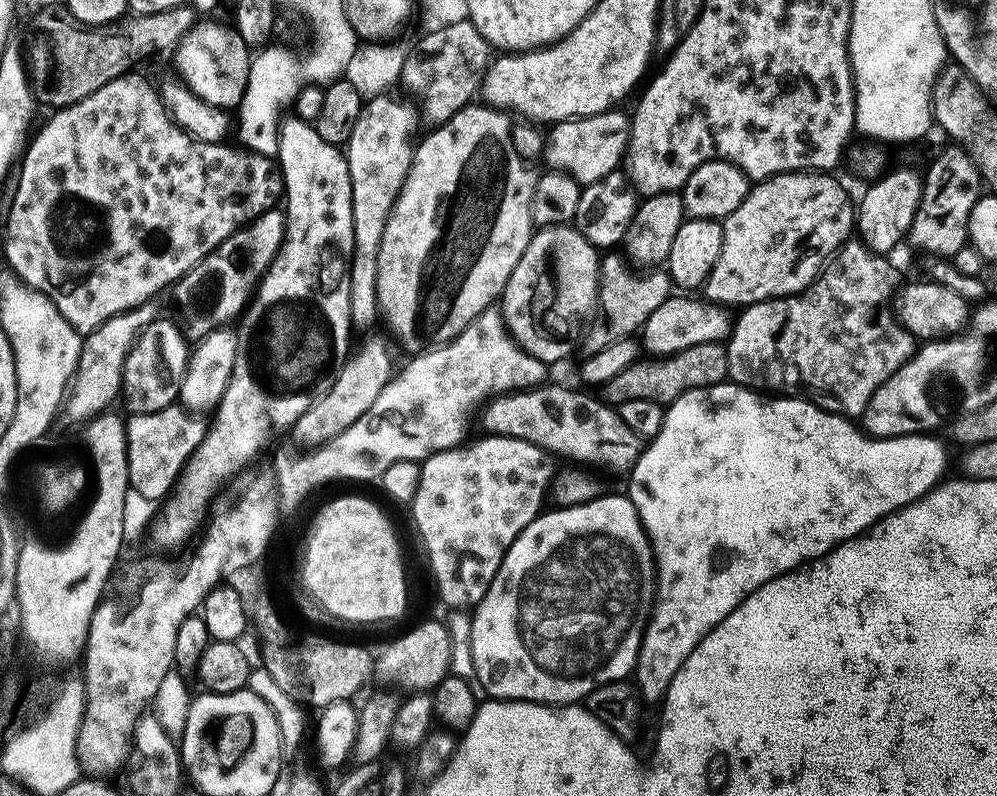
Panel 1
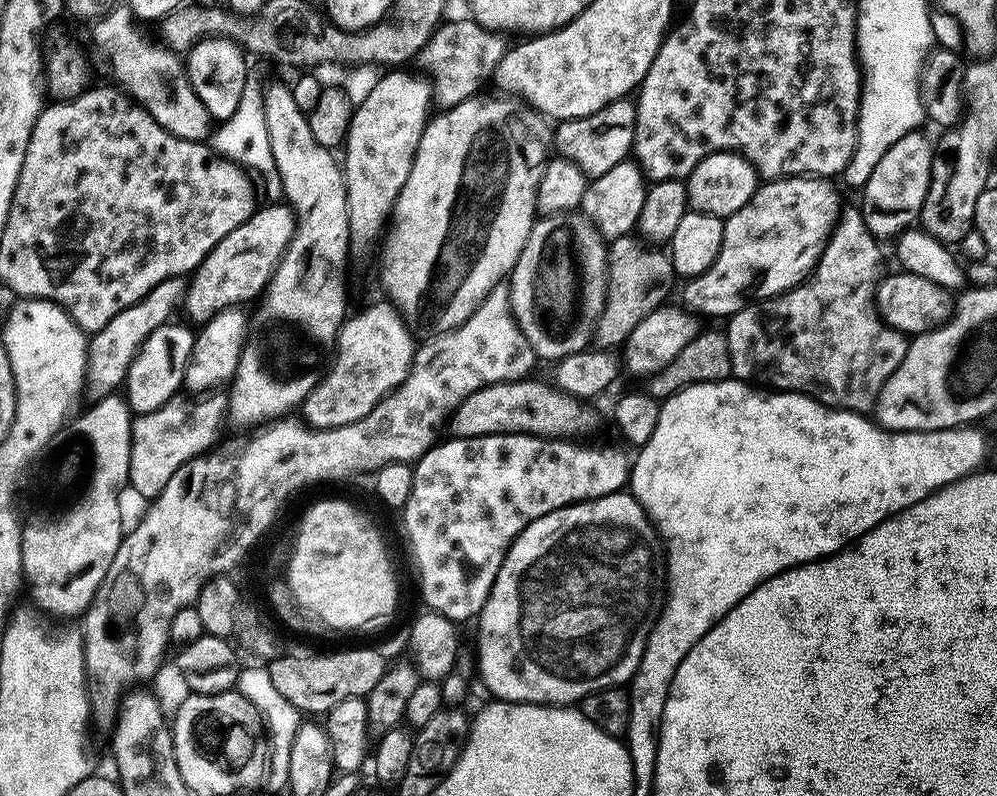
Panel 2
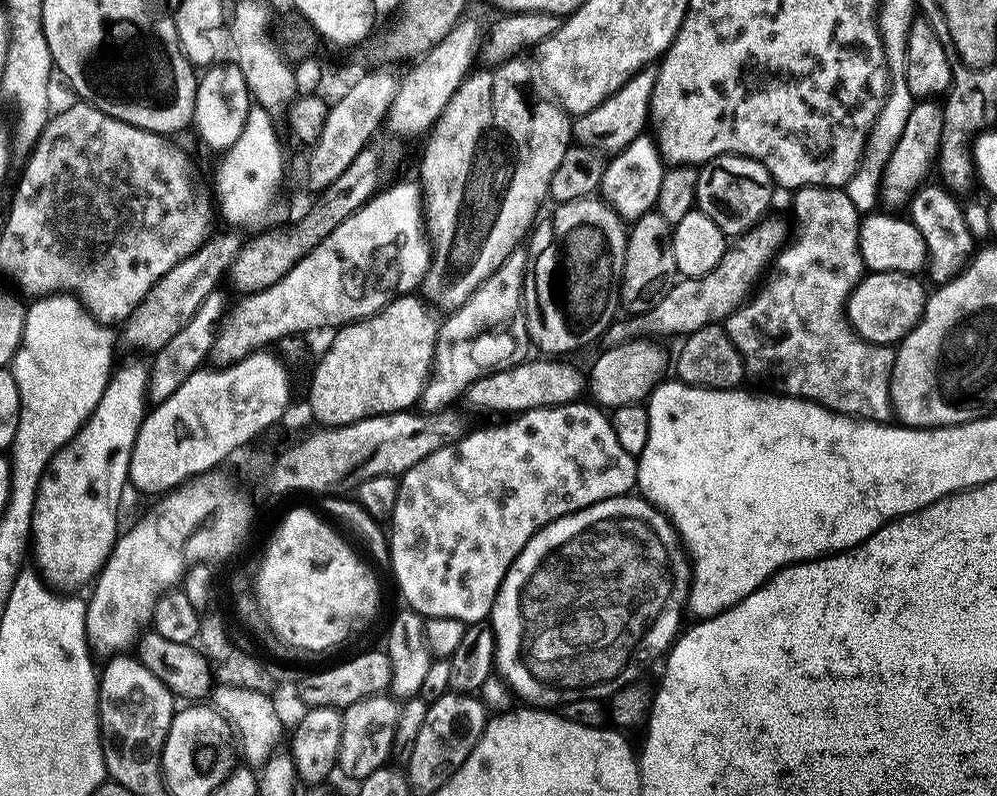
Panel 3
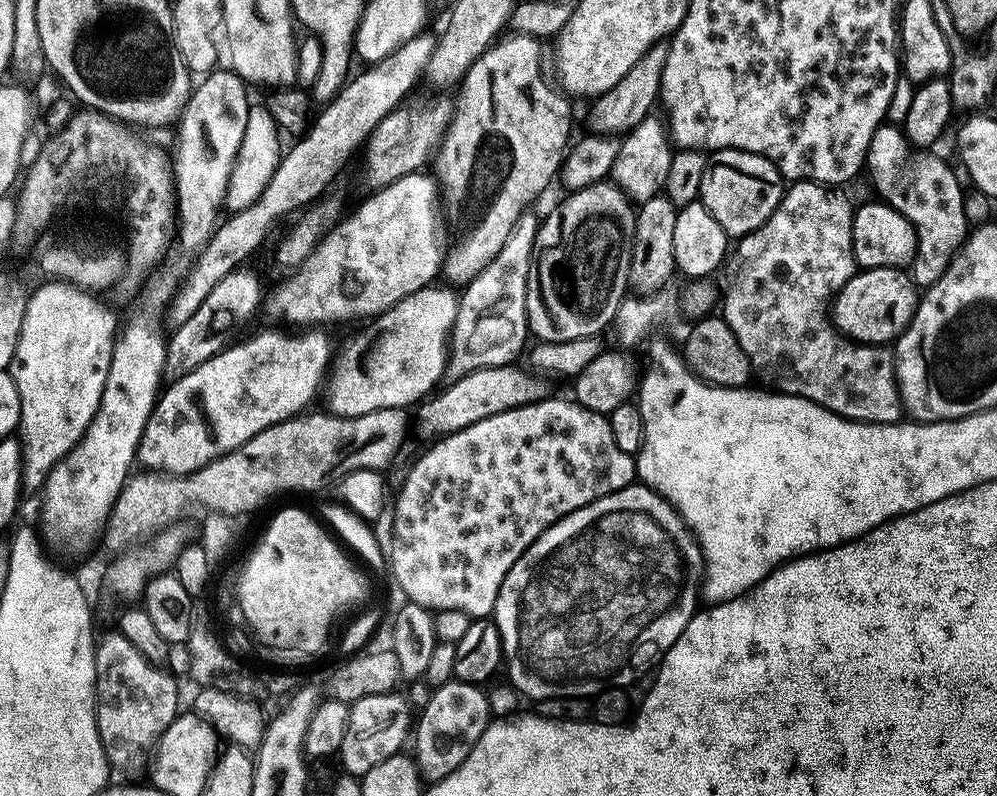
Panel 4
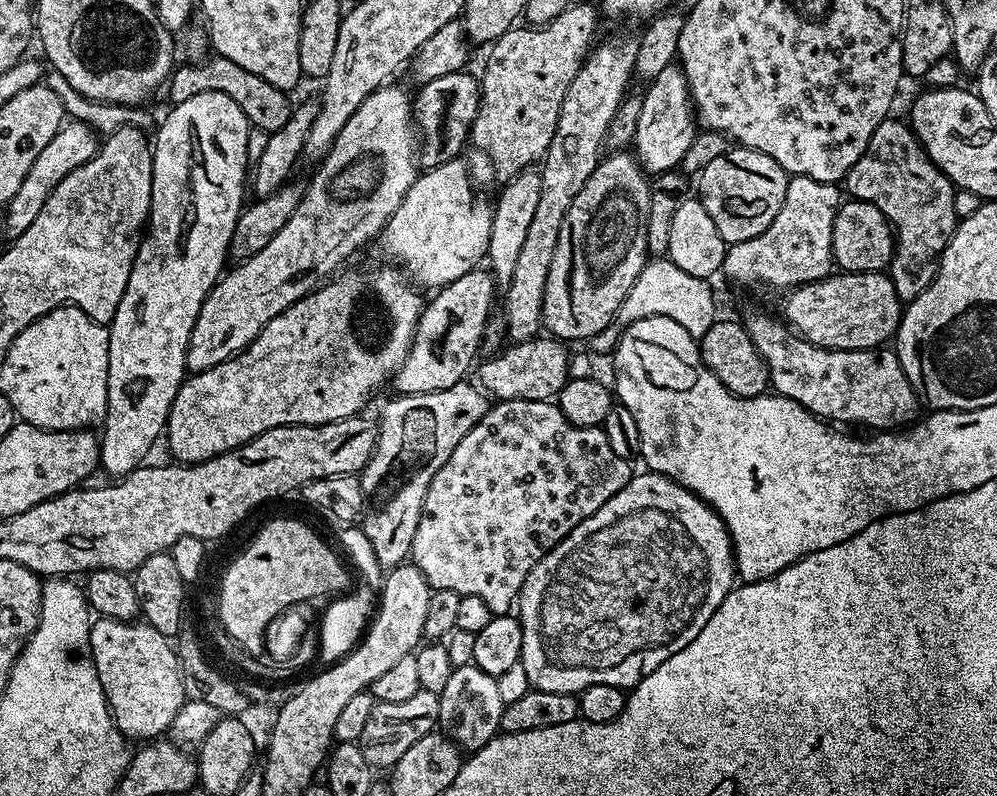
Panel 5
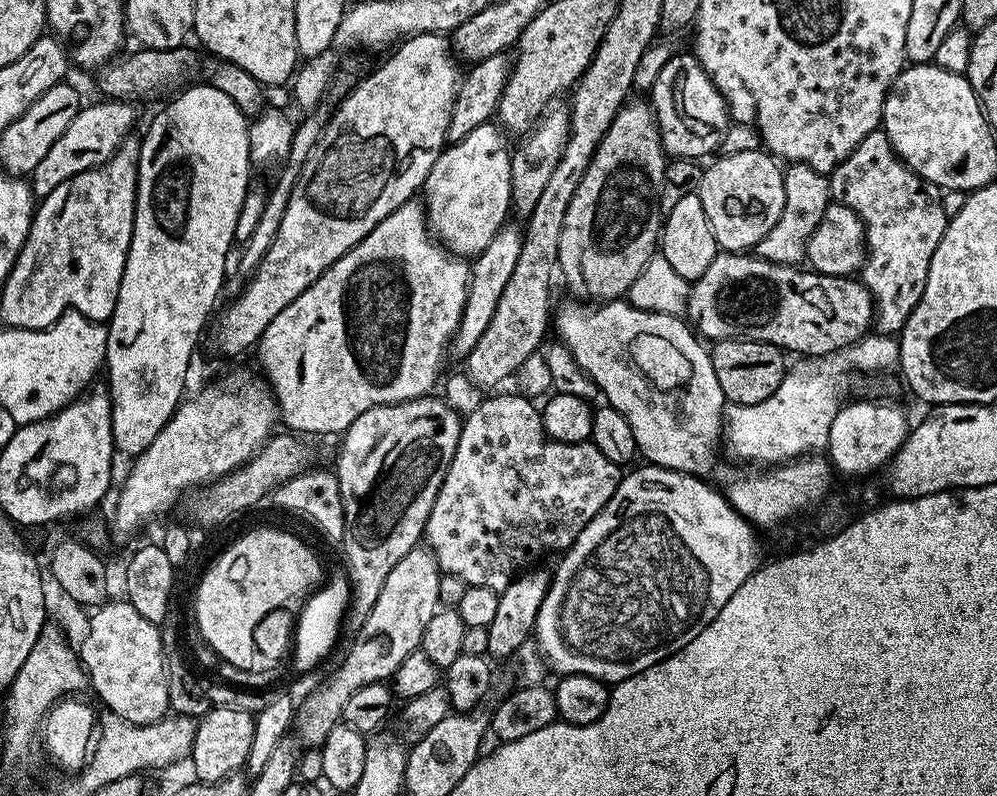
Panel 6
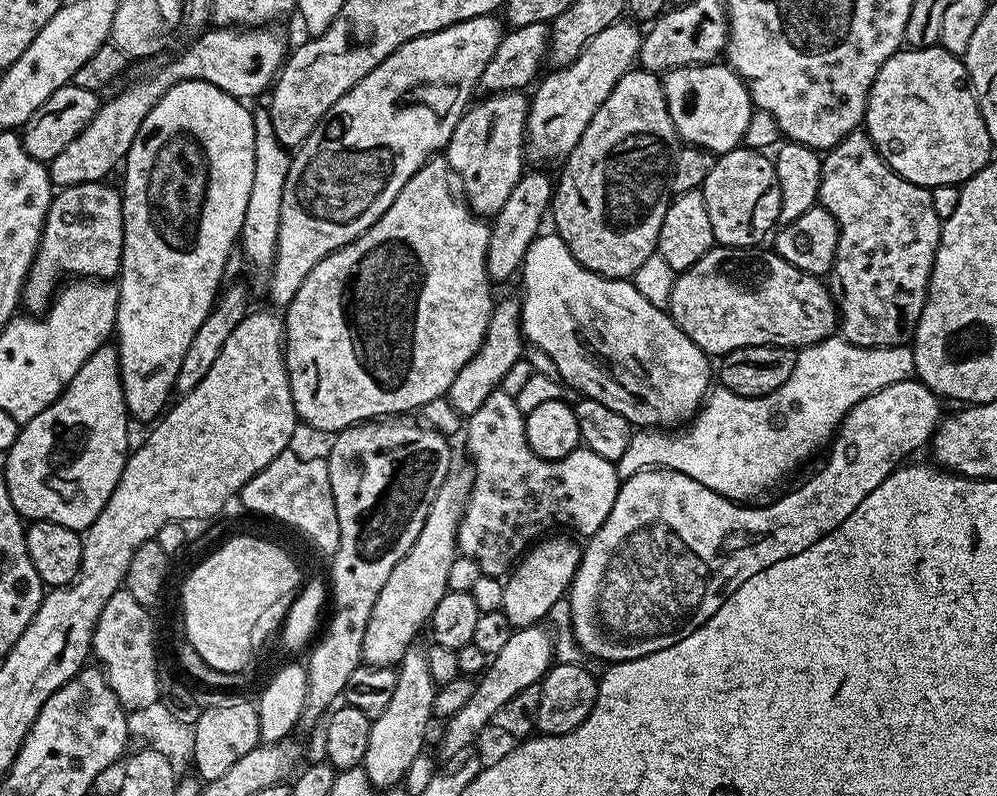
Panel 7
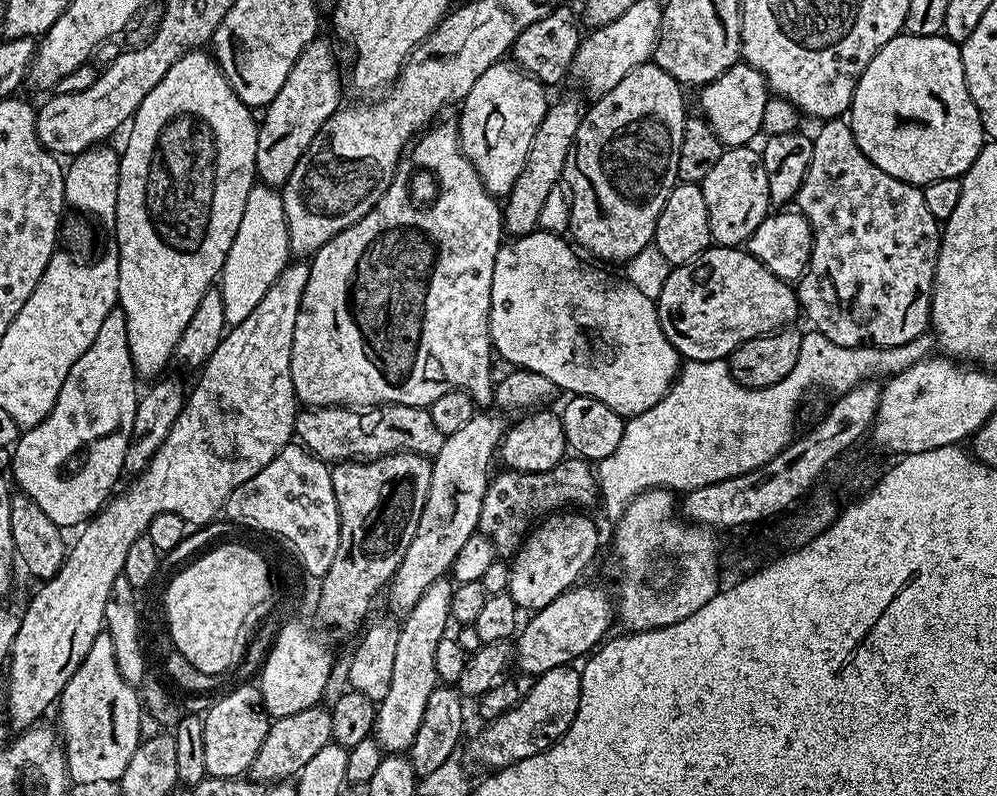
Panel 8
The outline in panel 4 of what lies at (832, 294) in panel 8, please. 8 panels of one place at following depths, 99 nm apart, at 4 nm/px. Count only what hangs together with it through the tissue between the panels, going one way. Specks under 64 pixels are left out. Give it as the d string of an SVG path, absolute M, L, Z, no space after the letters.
M892 122L881 124L874 134L866 157L866 176L867 172L873 186L876 187L877 194L880 195L877 197L911 222L912 229L916 232L916 252L912 255L910 275L917 289L926 290L942 278L949 262L959 252L964 237L970 231L970 223L963 210L966 188L960 185L955 170L942 157L935 156L932 150L921 150L910 144L904 132Z

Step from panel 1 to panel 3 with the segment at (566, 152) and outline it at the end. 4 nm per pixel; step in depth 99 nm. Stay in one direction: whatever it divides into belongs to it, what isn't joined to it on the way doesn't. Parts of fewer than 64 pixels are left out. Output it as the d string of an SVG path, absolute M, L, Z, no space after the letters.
M641 68L632 79L624 83L612 96L607 96L594 110L572 120L572 135L577 145L601 154L615 154L623 150L635 136L641 135L649 123L648 107L656 81L656 68Z

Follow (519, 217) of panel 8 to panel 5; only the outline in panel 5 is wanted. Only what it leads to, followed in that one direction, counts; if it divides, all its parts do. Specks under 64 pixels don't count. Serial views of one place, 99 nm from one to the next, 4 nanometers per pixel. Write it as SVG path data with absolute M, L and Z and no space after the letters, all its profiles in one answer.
M477 266L462 278L443 285L436 297L427 301L412 339L412 348L394 377L396 392L405 396L446 390L461 383L477 363L476 351L481 351L484 331L493 315L492 299L498 296L498 285L491 271Z

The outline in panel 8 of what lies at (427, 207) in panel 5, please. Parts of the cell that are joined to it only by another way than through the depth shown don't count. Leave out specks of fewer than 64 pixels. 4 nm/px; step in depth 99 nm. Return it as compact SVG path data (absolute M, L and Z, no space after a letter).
M501 62L490 70L478 74L478 82L470 86L470 94L459 105L460 149L474 166L484 188L494 197L507 197L509 190L518 182L522 166L526 166L526 154L530 154L530 142L534 142L534 130L548 112L550 97L541 84L515 63Z

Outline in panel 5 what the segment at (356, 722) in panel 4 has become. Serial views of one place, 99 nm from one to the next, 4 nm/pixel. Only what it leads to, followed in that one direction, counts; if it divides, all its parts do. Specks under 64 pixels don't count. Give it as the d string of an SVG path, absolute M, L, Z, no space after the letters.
M419 694L402 702L371 703L366 718L362 720L362 730L358 730L354 745L355 759L360 760L368 772L387 772L390 766L394 766L394 762L398 762L398 758L402 758L402 754L406 754L406 750L410 750L410 746L414 746L432 732L435 713L433 697Z

